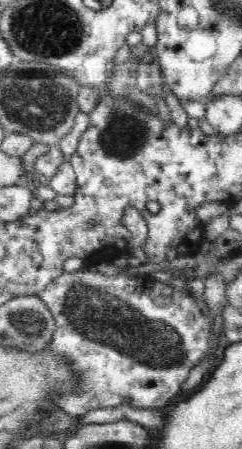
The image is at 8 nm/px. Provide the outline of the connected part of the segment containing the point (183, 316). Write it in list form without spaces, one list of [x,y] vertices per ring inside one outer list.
[[[89,271],[87,274],[81,274],[83,280],[71,282],[71,280],[57,280],[47,285],[43,290],[38,292],[38,297],[49,307],[51,314],[56,322],[56,329],[53,333],[51,342],[46,347],[53,355],[61,355],[61,357],[73,358],[73,366],[77,368],[75,372],[79,372],[81,368],[81,376],[83,376],[83,392],[81,394],[69,394],[69,396],[61,396],[59,398],[59,408],[63,408],[67,414],[71,416],[83,416],[96,408],[115,408],[119,404],[127,404],[133,408],[159,408],[163,410],[165,404],[177,395],[181,390],[181,384],[189,378],[191,368],[195,368],[197,364],[201,364],[201,360],[209,356],[211,353],[211,328],[213,320],[203,315],[197,299],[190,293],[179,291],[173,285],[167,285],[160,281],[152,281],[148,276],[125,276],[124,274],[116,274],[107,276],[101,274],[101,271]]]

